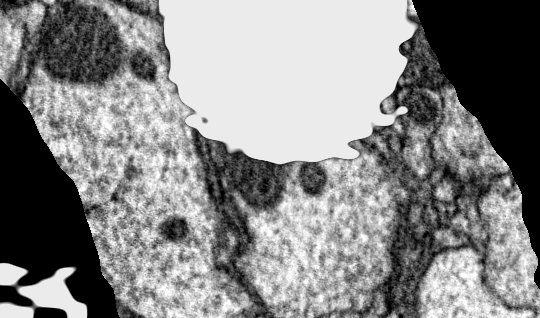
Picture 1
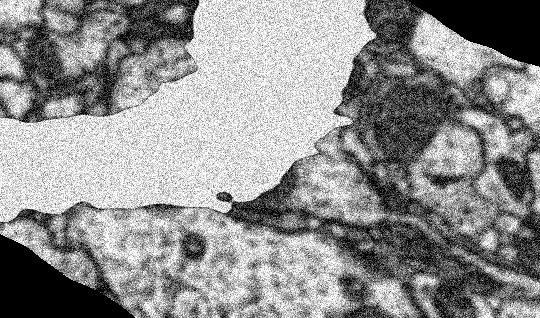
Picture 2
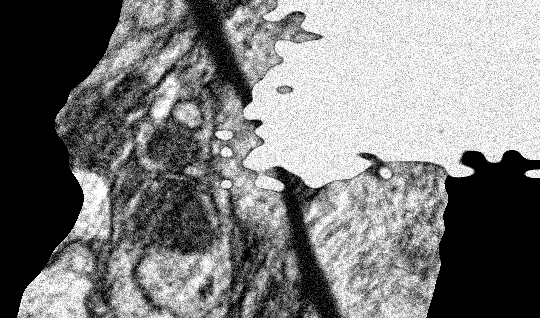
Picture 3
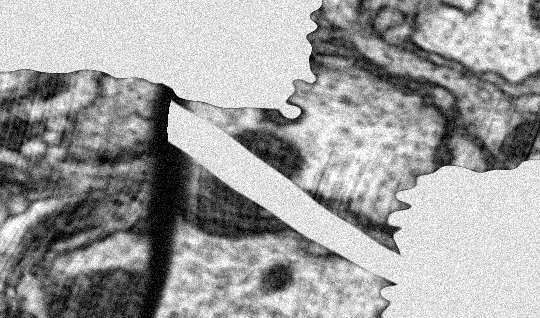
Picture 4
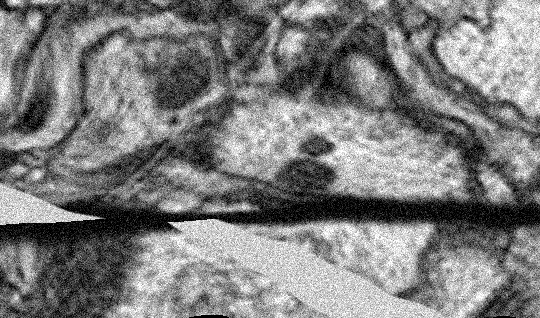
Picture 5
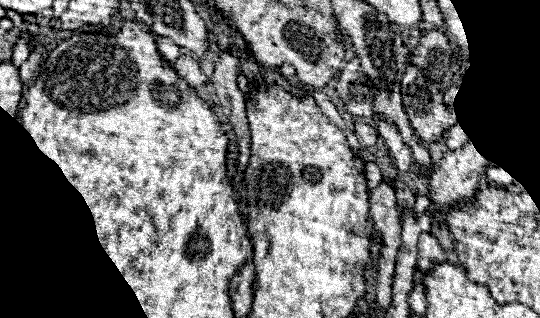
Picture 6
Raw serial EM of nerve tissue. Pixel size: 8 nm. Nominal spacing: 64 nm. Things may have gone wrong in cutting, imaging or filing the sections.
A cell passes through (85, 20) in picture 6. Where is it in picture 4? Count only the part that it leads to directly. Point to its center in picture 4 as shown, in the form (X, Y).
(31, 293)

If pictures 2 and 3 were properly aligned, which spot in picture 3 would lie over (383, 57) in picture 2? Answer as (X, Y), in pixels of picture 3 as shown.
(130, 163)

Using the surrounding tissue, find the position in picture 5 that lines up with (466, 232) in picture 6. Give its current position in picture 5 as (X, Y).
(413, 2)

